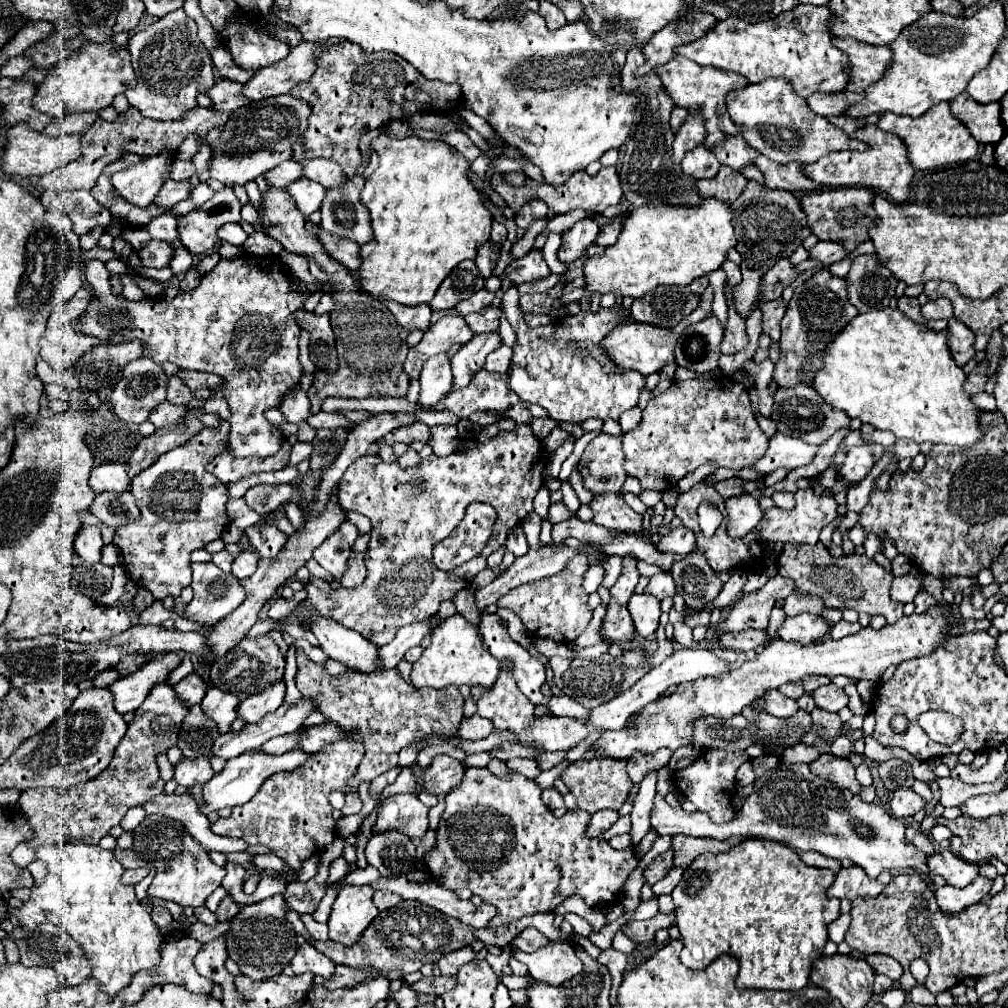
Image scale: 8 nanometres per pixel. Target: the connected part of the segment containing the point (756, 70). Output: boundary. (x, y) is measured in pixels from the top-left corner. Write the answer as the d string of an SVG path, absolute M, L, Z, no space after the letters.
M797 5L791 11L783 11L775 19L763 23L745 23L741 19L719 21L705 37L675 47L675 53L699 63L711 65L723 71L735 71L749 79L749 83L761 83L769 77L785 77L793 83L801 97L813 93L843 93L849 85L849 59L845 51L835 49L831 35L831 9L815 5Z

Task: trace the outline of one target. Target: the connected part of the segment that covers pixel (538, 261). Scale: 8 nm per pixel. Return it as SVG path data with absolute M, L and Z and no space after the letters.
M531 251L521 259L515 259L509 267L505 267L505 273L501 279L509 279L511 283L527 283L541 277L547 277L551 271L543 259L541 251Z

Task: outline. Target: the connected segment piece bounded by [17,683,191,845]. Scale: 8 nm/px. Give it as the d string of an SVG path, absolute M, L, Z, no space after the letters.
M155 685L143 705L135 711L135 719L131 721L127 735L115 749L115 759L111 761L111 767L107 767L103 775L95 777L95 781L87 785L71 787L65 793L51 787L35 787L31 791L23 791L17 805L19 811L33 825L37 843L57 845L83 839L85 843L97 845L111 827L119 825L129 807L143 805L163 793L165 781L159 777L157 755L167 753L173 745L177 745L177 733L189 709L191 707L187 707L175 695L175 689L171 685Z

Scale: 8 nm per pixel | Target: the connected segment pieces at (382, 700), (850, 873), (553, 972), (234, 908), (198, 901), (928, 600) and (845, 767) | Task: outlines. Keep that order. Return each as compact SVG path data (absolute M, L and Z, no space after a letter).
M303 649L295 651L297 655L297 689L307 699L319 701L319 711L327 715L329 721L339 723L343 729L359 729L365 741L365 757L359 765L355 779L351 779L349 795L345 795L347 803L341 809L343 815L361 813L361 799L357 793L357 785L361 781L371 781L377 775L397 765L397 753L415 743L417 739L439 733L439 735L455 735L459 731L459 723L463 721L463 697L457 687L445 689L415 689L407 683L397 669L379 671L379 673L359 673L347 671L345 675L333 679L325 671L319 671L319 663L311 661Z
M843 867L837 873L835 883L829 887L827 895L837 899L857 899L857 897L875 897L891 881L891 873L881 873L877 879L869 879L861 867Z
M551 941L535 953L523 953L515 949L513 957L527 965L531 977L549 985L561 985L583 969L581 959L575 955L573 945L567 941Z
M225 897L225 899L219 903L217 917L219 917L219 921L227 921L227 919L231 919L237 911L239 911L239 905L237 905L231 897Z
M147 815L139 827L133 831L133 847L139 859L149 861L155 867L155 879L149 887L149 895L157 899L175 901L181 907L205 905L205 899L221 885L225 869L215 865L209 853L191 839L187 829L163 815Z
M921 589L917 595L915 595L915 613L923 613L927 607L931 607L931 605L935 605L937 601L925 591L925 589Z
M829 753L819 755L817 761L811 763L811 771L831 783L835 783L839 789L849 789L851 793L861 793L861 783L855 779L855 767L849 759L839 759Z

